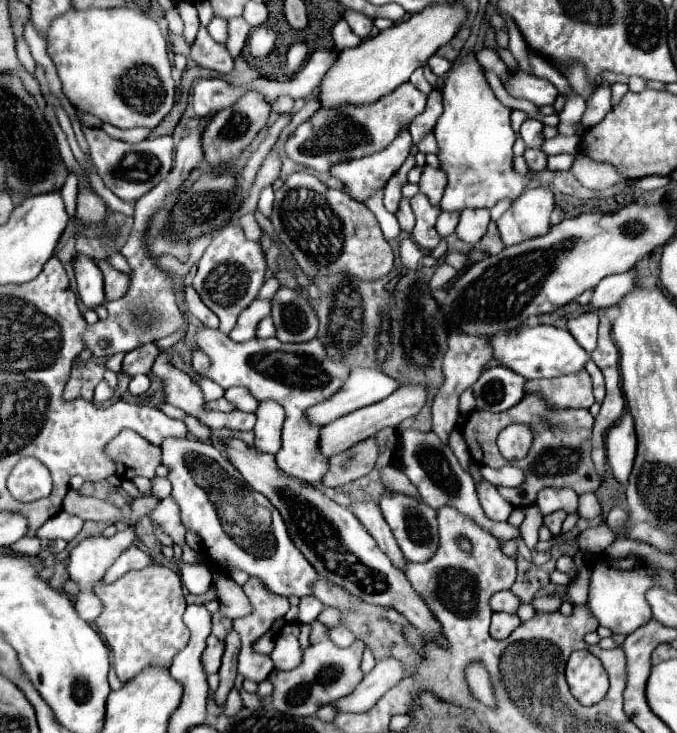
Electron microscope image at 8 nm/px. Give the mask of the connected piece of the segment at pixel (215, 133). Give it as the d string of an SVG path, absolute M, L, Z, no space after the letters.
M248 89L244 93L244 97L240 97L240 101L236 105L232 105L232 109L222 109L220 113L216 113L210 123L204 129L202 135L202 147L204 147L204 159L210 165L222 165L232 161L234 157L240 155L240 151L256 137L256 133L264 127L266 119L270 113L270 103L264 99L262 93L258 93L256 89Z

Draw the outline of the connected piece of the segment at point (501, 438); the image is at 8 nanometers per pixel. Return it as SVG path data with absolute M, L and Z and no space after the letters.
M514 423L504 427L498 435L498 447L508 461L522 459L532 447L532 427L524 423Z

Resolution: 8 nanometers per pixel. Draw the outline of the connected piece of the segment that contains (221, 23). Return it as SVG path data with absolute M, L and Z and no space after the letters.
M214 17L212 23L208 25L208 33L210 33L210 37L212 37L214 41L226 43L226 41L228 41L228 23L226 23L226 19Z

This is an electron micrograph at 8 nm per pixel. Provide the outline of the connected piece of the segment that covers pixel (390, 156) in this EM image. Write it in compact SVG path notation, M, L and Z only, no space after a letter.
M402 127L396 139L386 149L360 159L336 163L330 167L330 175L346 183L354 199L366 201L374 189L384 187L388 179L400 169L404 159L410 155L410 145L412 145L410 131Z

